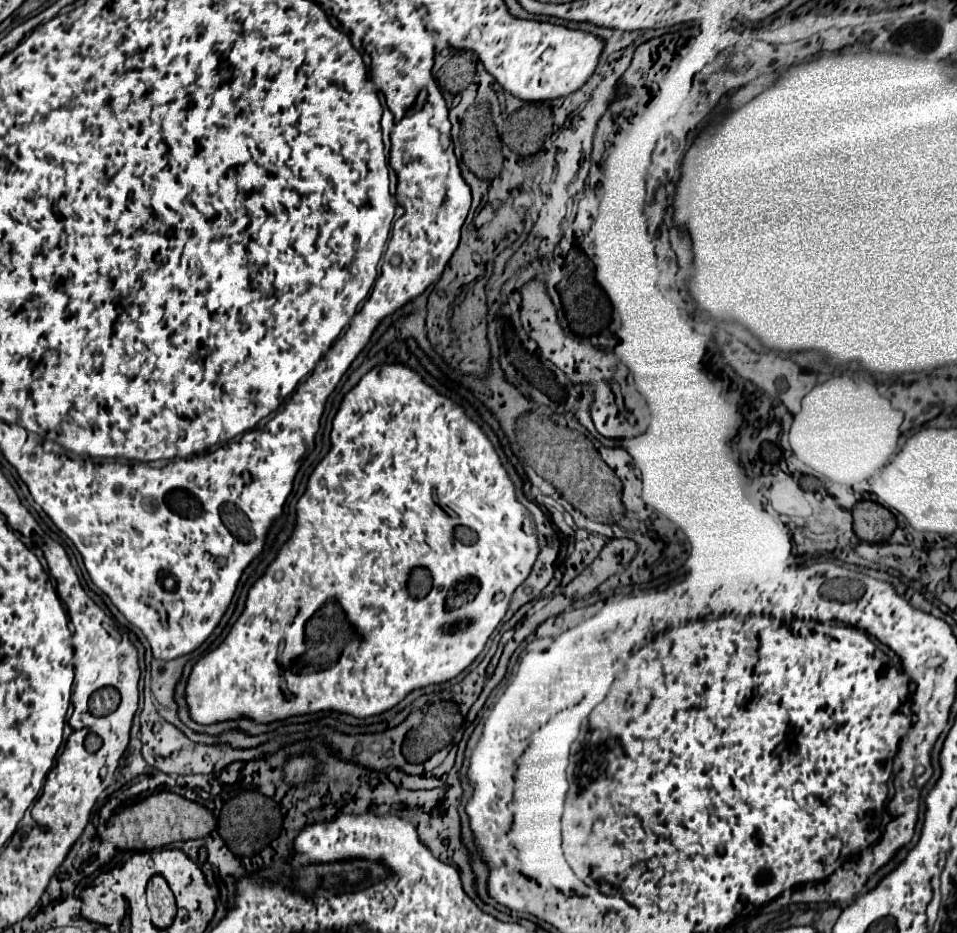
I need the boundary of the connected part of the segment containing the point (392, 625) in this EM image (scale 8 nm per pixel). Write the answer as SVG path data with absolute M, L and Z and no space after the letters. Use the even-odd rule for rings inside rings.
M382 363L382 365L376 365L372 371L368 371L360 379L360 383L354 389L350 389L346 397L342 399L340 409L332 421L330 441L332 441L330 451L316 465L316 469L312 471L308 479L304 495L298 499L296 527L290 539L280 547L276 559L266 567L264 575L250 587L244 611L238 617L238 621L232 625L226 639L214 651L198 659L196 665L192 667L192 673L186 683L184 699L188 705L190 719L194 719L200 725L214 725L214 723L236 721L236 719L272 723L272 721L282 721L288 717L308 715L308 713L318 713L318 711L338 711L338 713L346 713L358 719L380 715L392 709L394 705L398 705L414 689L428 687L428 685L440 685L460 675L482 653L490 635L494 633L498 623L504 619L512 593L516 591L518 585L526 581L526 577L530 575L534 567L534 561L540 553L538 535L524 533L522 525L526 519L526 507L516 499L514 483L508 471L504 469L504 465L500 463L500 457L494 445L490 443L488 435L480 429L478 423L468 419L466 411L460 405L440 395L410 367L402 363ZM458 525L466 525L474 529L478 533L478 541L474 545L463 546L454 537L454 529ZM416 563L426 565L426 569L430 569L430 575L432 575L432 589L422 601L412 599L410 593L406 593L406 577L410 577L410 569L414 569ZM340 607L346 615L344 621L340 621L340 613L338 613ZM316 637L326 637L328 645L330 641L346 641L338 661L332 667L330 667L330 651L316 651Z

